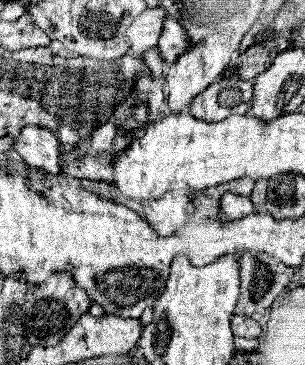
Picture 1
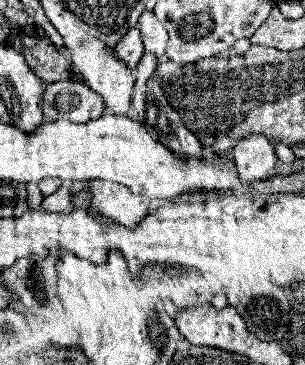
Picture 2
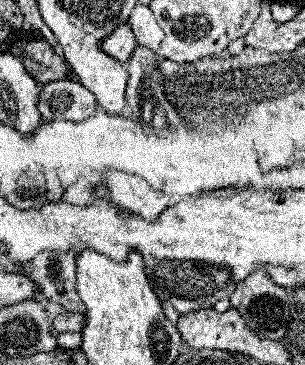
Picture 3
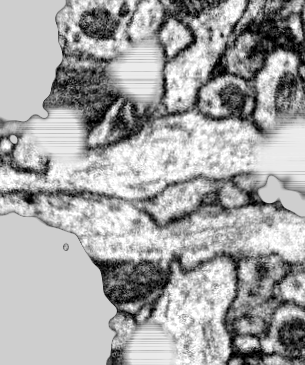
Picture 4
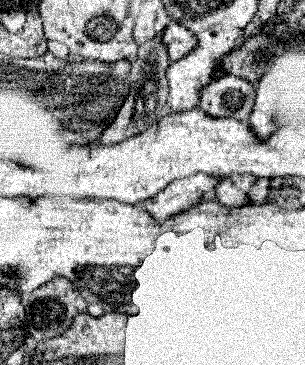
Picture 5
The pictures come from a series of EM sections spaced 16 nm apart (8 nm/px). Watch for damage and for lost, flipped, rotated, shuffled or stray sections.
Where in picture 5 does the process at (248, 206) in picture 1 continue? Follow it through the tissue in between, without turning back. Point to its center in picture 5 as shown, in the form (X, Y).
(225, 194)

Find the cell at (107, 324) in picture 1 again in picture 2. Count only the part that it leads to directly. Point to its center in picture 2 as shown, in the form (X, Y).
(226, 330)

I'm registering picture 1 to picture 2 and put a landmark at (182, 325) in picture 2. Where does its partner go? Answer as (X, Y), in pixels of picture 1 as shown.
(136, 332)

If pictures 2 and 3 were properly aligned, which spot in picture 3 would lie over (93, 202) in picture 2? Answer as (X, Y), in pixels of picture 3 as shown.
(113, 196)

